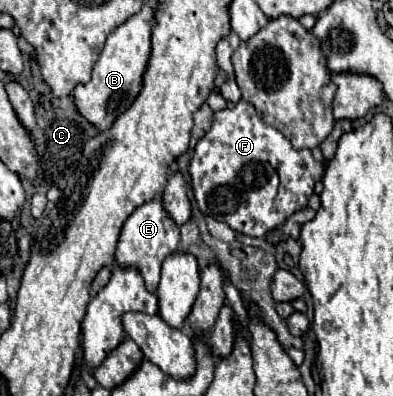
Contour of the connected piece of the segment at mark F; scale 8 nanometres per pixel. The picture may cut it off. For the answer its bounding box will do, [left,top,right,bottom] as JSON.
[189,99,323,237]

